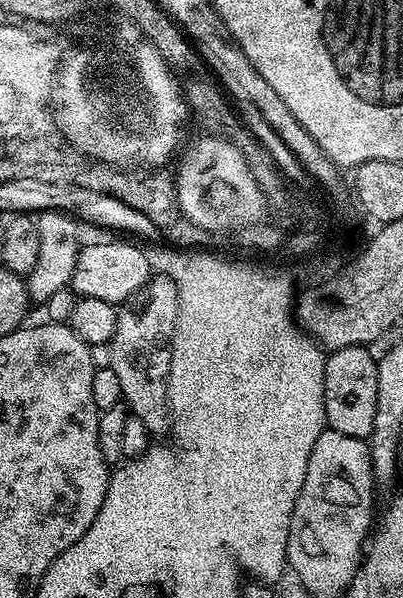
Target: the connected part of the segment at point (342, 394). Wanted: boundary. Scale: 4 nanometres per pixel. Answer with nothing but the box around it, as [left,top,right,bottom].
[325,347,377,440]

